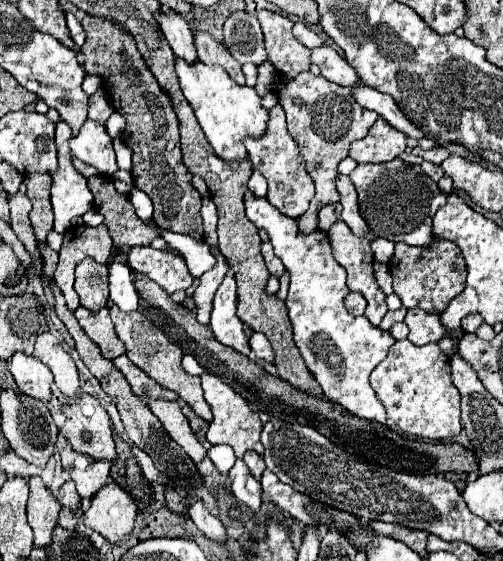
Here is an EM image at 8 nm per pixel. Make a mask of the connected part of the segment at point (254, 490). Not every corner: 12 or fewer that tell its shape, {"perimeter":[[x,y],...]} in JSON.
{"perimeter":[[236,460],[228,472],[238,502],[252,512],[262,506],[260,482],[244,460]]}

